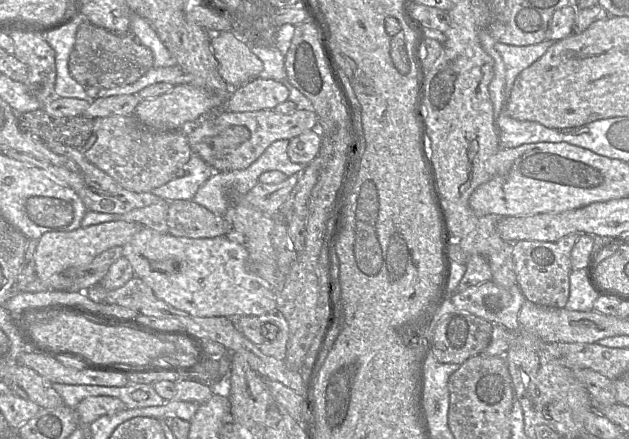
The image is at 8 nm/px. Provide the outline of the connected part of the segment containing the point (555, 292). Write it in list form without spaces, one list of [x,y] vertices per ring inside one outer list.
[[[570,233],[552,241],[520,240],[513,243],[512,257],[517,284],[526,300],[544,307],[564,308],[569,297],[571,251],[580,234]]]

